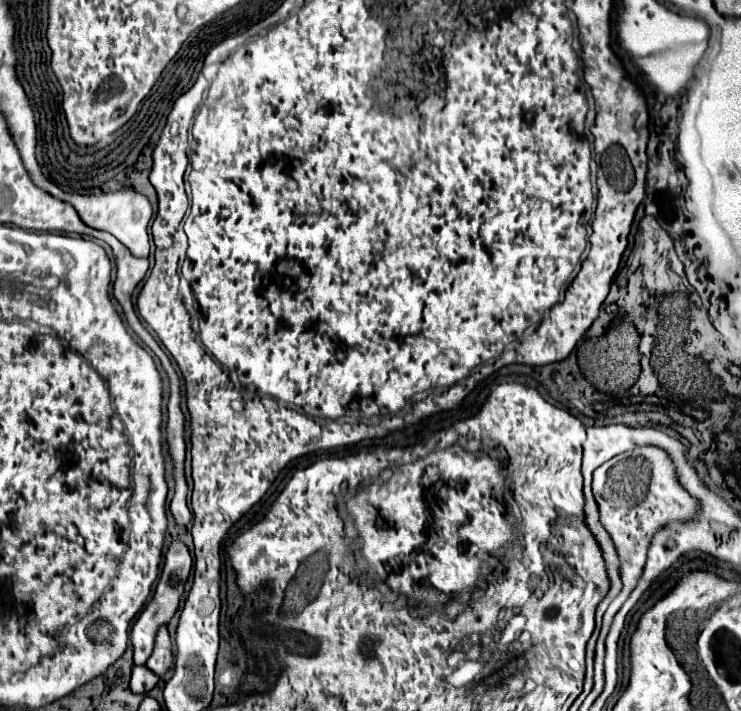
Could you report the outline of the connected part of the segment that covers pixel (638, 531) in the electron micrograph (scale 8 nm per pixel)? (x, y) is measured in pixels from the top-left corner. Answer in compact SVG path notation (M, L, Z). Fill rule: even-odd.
M635 447L629 453L617 455L599 465L593 473L593 497L599 507L599 521L611 535L619 555L619 573L623 587L631 591L641 577L647 545L653 533L677 519L685 519L695 513L695 499L679 485L669 455L657 447Z

